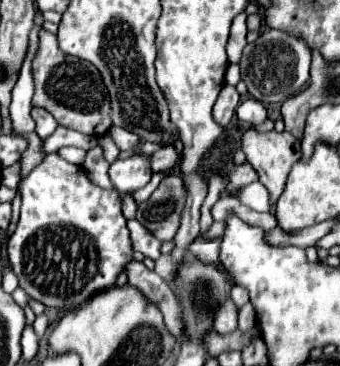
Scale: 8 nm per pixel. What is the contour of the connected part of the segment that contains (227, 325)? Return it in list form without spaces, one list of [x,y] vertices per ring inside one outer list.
[[[228,297],[228,299],[218,307],[218,311],[216,311],[216,315],[214,315],[214,325],[212,325],[212,329],[214,329],[216,333],[220,333],[220,335],[228,335],[228,333],[236,331],[236,327],[238,327],[238,309],[236,309],[236,305],[232,303],[232,299]]]

